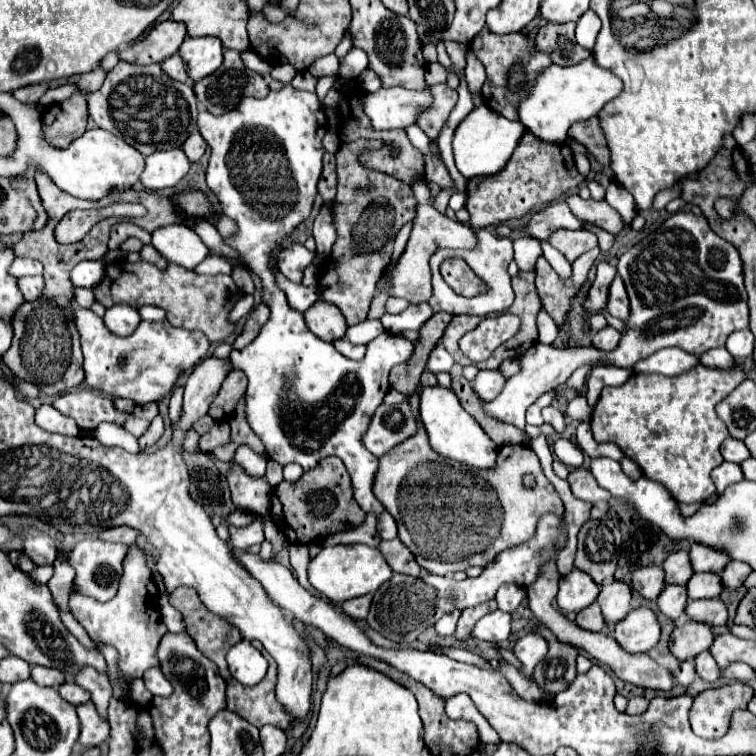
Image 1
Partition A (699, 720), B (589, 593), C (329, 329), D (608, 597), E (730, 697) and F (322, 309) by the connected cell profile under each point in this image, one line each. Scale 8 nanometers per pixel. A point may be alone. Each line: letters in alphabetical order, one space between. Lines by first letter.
A E
B
C F
D

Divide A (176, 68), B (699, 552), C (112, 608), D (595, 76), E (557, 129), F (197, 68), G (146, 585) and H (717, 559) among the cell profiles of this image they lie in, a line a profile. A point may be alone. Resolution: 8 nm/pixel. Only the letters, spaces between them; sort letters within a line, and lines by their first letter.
A
B H
C G
D E
F

